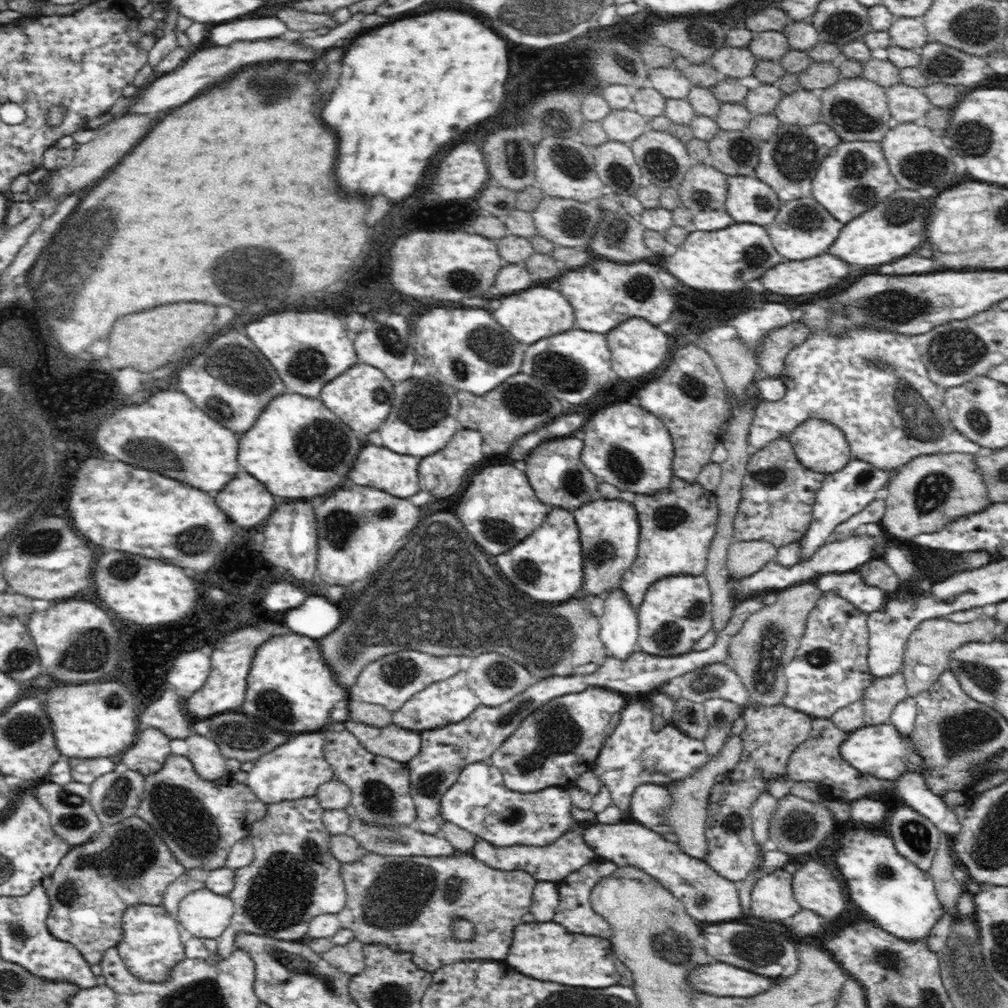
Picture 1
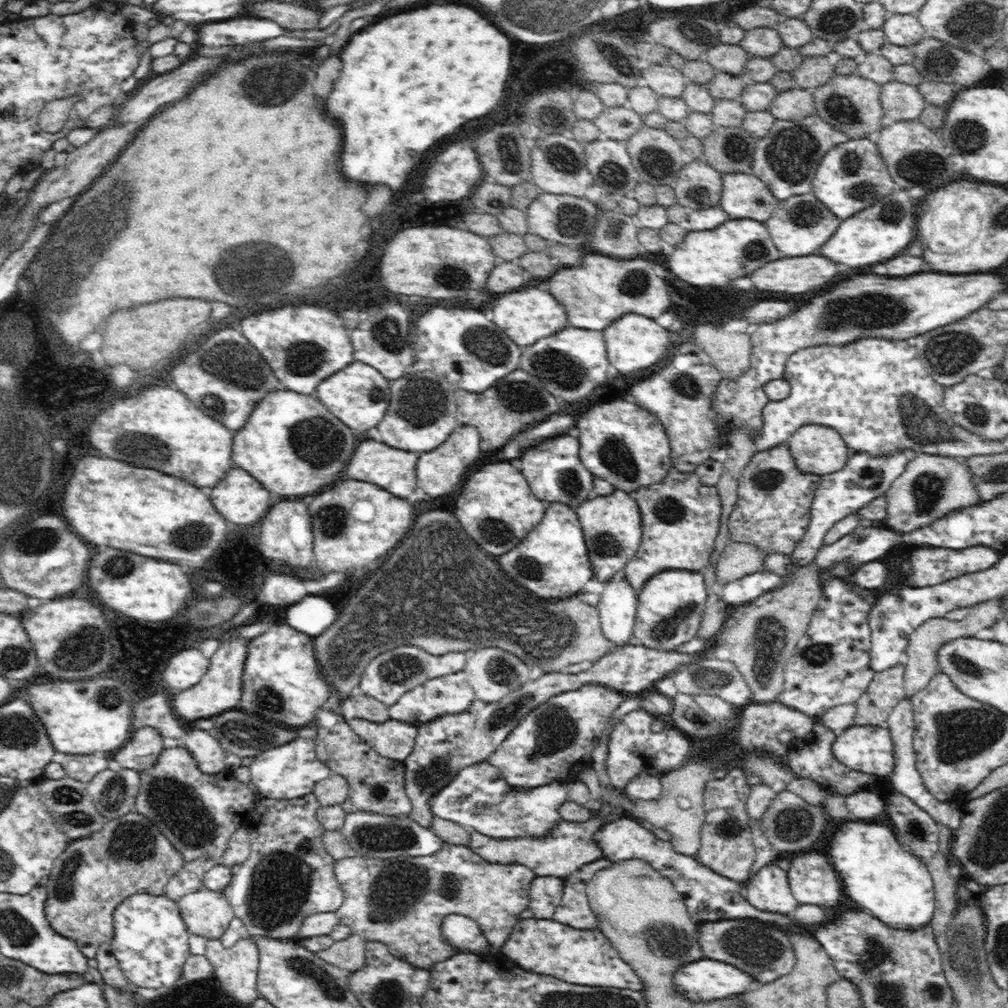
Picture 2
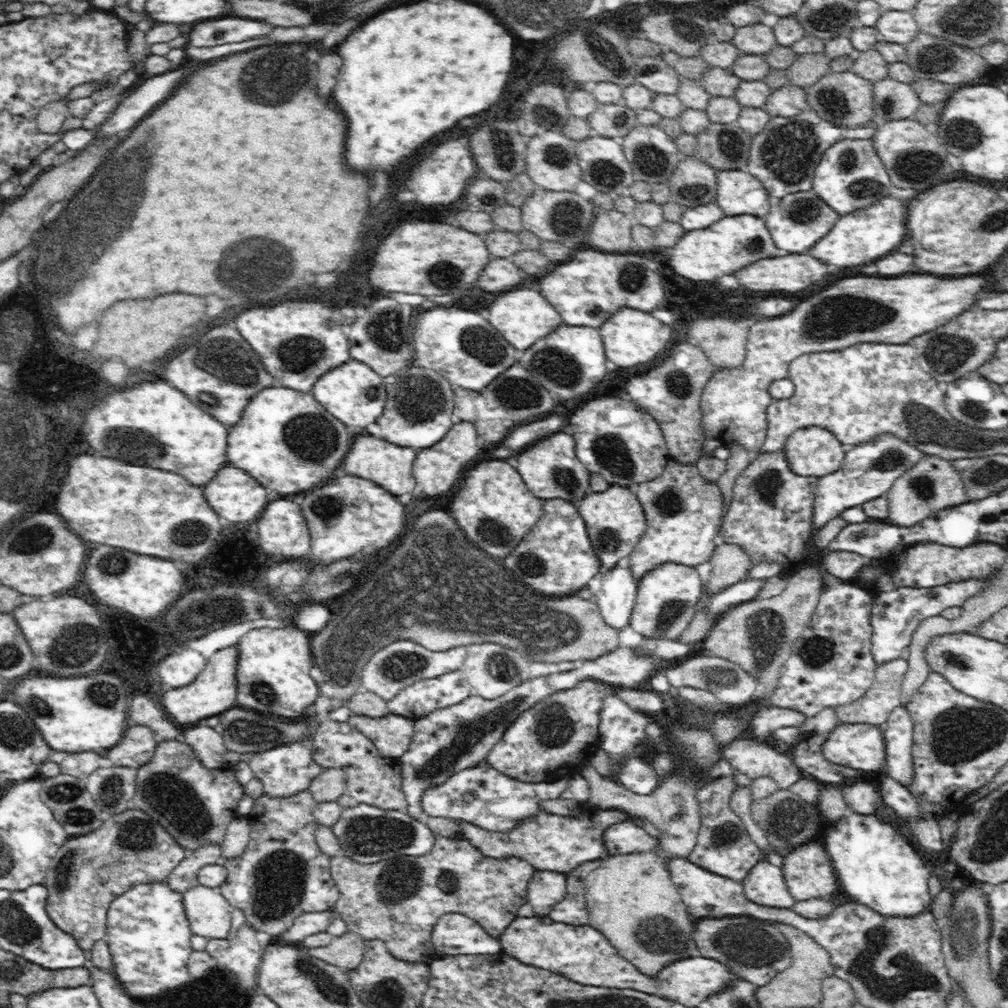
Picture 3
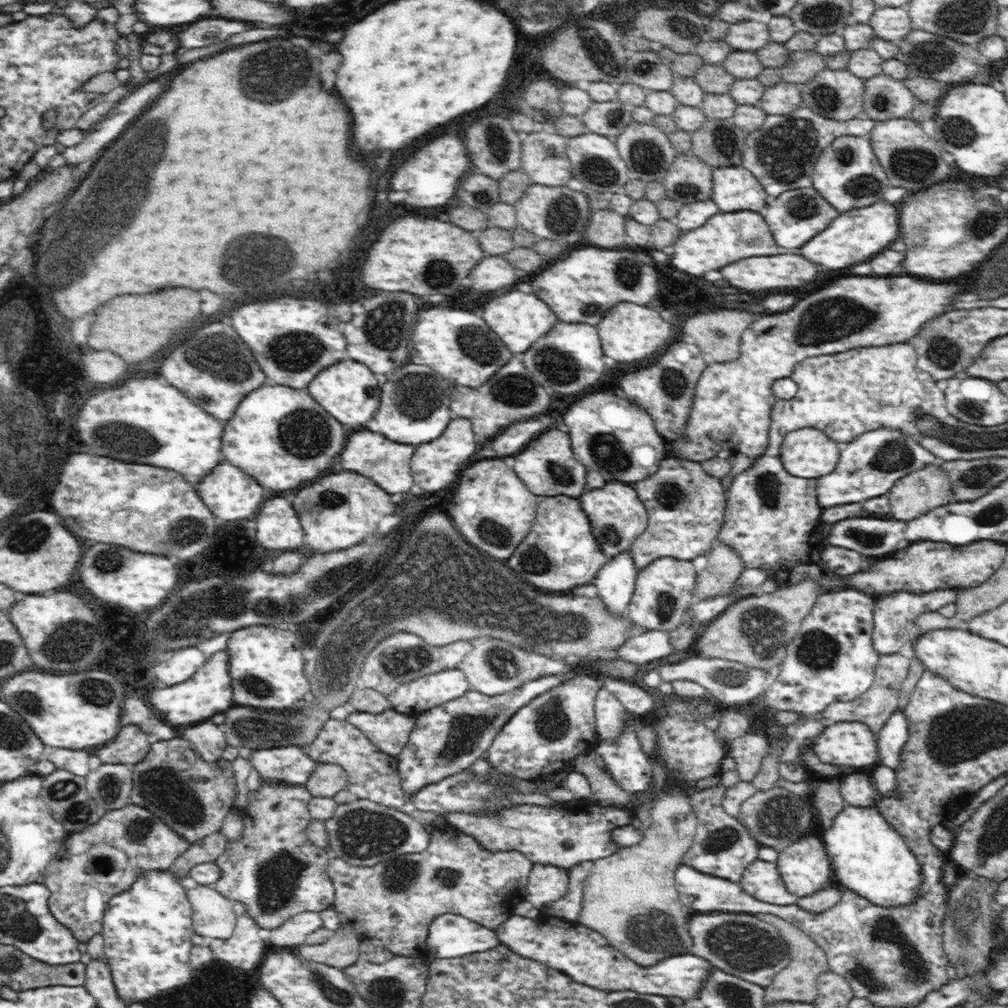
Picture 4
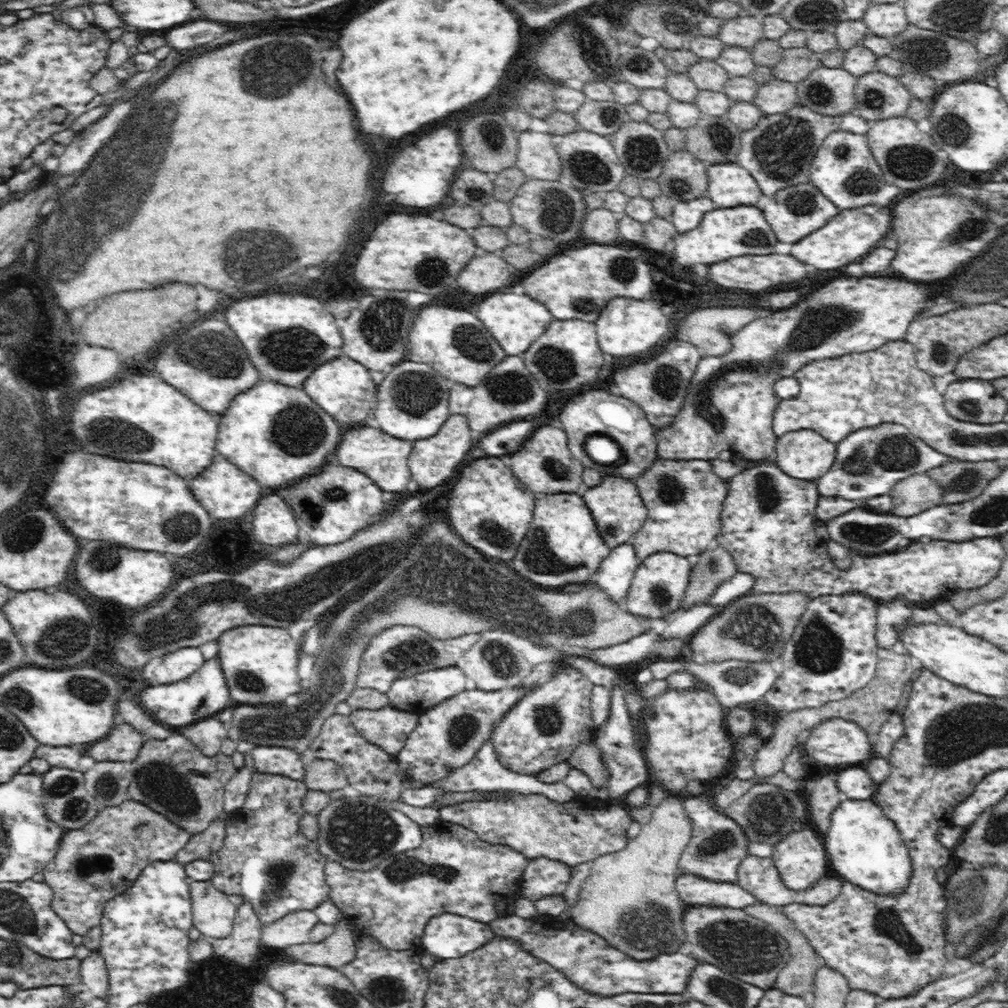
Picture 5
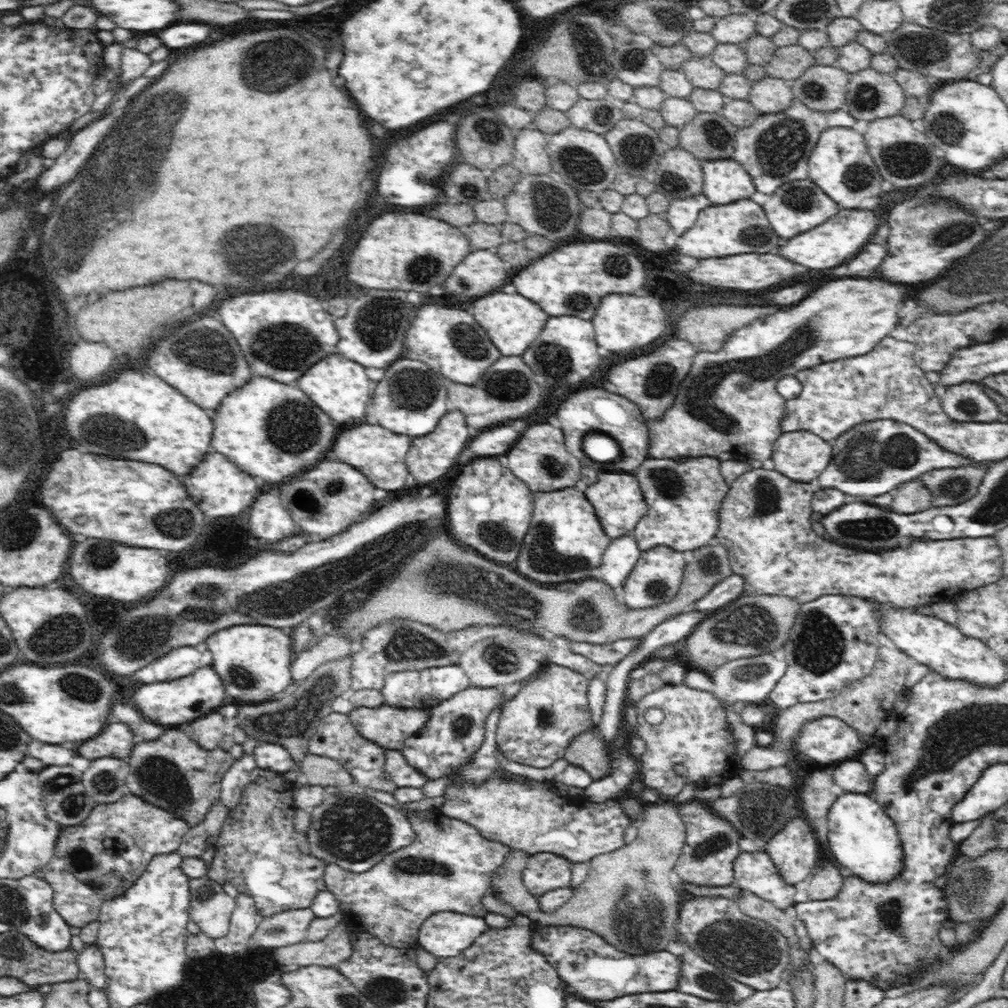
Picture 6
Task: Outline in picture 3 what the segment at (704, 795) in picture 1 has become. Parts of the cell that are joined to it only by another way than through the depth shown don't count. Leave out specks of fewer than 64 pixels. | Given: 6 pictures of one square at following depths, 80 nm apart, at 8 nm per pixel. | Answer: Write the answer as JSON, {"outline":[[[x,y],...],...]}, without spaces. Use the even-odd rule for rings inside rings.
{"outline":[[[586,762],[581,776],[589,784],[588,804],[600,809],[618,809],[630,816],[650,820],[659,835],[652,850],[612,854],[602,859],[597,869],[586,881],[588,925],[600,931],[612,946],[618,949],[640,973],[656,977],[659,971],[675,961],[700,957],[700,951],[691,937],[695,917],[692,917],[682,902],[682,895],[671,881],[667,864],[674,858],[686,858],[694,846],[700,826],[700,814],[696,791],[699,789],[695,770],[686,768],[661,779],[652,794],[638,794],[614,782],[608,776],[600,775],[591,762]]]}

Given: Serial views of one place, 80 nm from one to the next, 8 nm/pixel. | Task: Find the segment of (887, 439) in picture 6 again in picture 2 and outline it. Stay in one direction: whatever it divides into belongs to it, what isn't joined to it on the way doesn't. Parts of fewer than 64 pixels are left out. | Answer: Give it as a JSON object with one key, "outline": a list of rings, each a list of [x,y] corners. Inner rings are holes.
{"outline":[[[851,451],[842,470],[824,475],[815,492],[811,505],[811,520],[802,541],[798,542],[791,556],[794,566],[813,563],[822,547],[828,528],[850,514],[864,509],[876,498],[882,497],[904,472],[905,466],[914,458],[913,452],[890,452],[888,456],[868,456],[867,453]]]}

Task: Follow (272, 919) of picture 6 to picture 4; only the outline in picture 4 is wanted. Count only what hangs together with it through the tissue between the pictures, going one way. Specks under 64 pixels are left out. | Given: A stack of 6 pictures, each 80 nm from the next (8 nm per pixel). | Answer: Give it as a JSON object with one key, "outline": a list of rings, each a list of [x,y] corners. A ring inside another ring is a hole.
{"outline":[[[304,911],[294,914],[276,929],[270,929],[270,936],[266,943],[271,946],[290,948],[304,945],[308,935],[322,927],[323,922],[320,913]]]}

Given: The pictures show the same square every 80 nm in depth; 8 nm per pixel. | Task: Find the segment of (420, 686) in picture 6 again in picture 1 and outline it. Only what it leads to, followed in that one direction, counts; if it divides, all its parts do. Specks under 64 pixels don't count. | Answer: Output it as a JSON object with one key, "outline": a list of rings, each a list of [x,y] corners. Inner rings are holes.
{"outline":[[[460,671],[454,676],[446,678],[446,681],[438,681],[426,686],[426,689],[413,694],[398,710],[392,710],[390,713],[392,713],[392,722],[394,724],[420,733],[422,730],[438,729],[440,726],[461,722],[480,703],[479,698],[468,686],[467,674],[465,671]]]}

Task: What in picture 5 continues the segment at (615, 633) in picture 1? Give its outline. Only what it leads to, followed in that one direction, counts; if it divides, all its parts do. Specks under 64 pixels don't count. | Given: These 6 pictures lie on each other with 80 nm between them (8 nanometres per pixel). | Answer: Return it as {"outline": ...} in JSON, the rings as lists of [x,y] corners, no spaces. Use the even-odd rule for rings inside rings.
{"outline":[[[632,541],[619,545],[611,550],[605,561],[598,567],[597,586],[611,600],[623,604],[639,562]]]}

